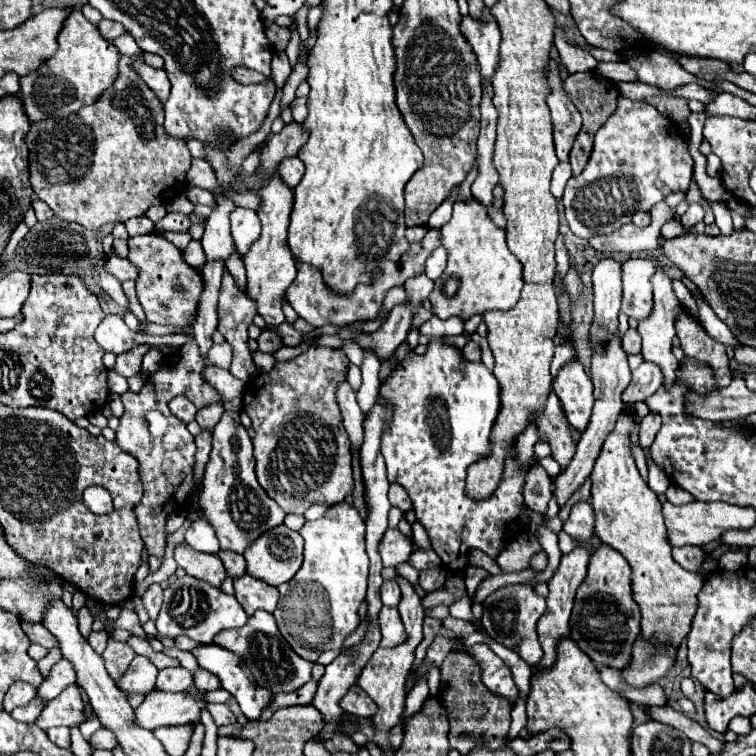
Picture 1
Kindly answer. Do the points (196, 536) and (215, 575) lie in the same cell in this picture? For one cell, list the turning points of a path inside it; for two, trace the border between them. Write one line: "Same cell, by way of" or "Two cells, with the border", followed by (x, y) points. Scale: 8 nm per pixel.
Two cells, with the border (185, 543), (188, 543), (189, 547), (192, 547), (195, 551), (200, 551), (201, 553), (217, 554)

